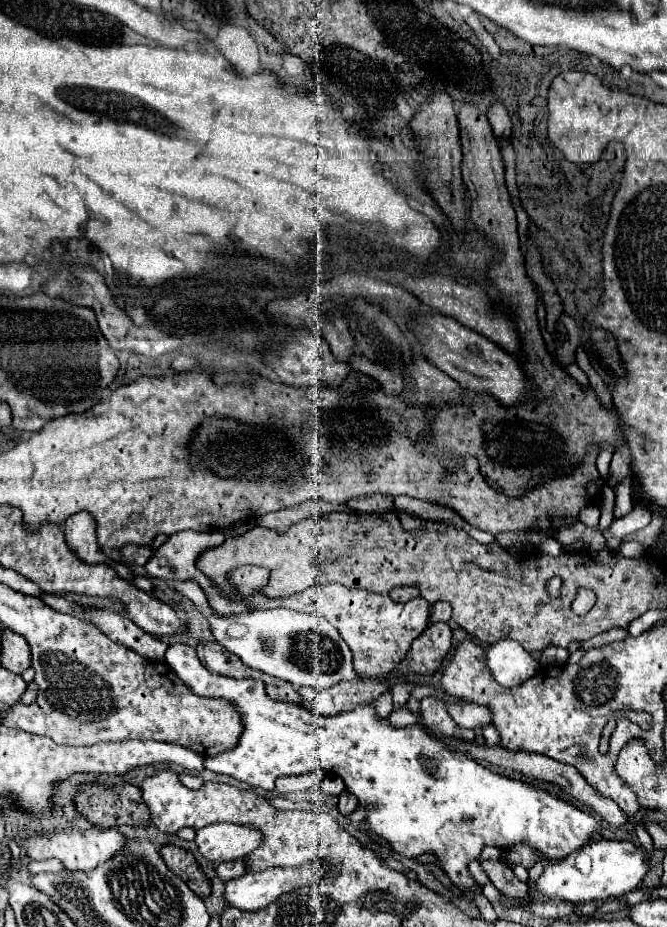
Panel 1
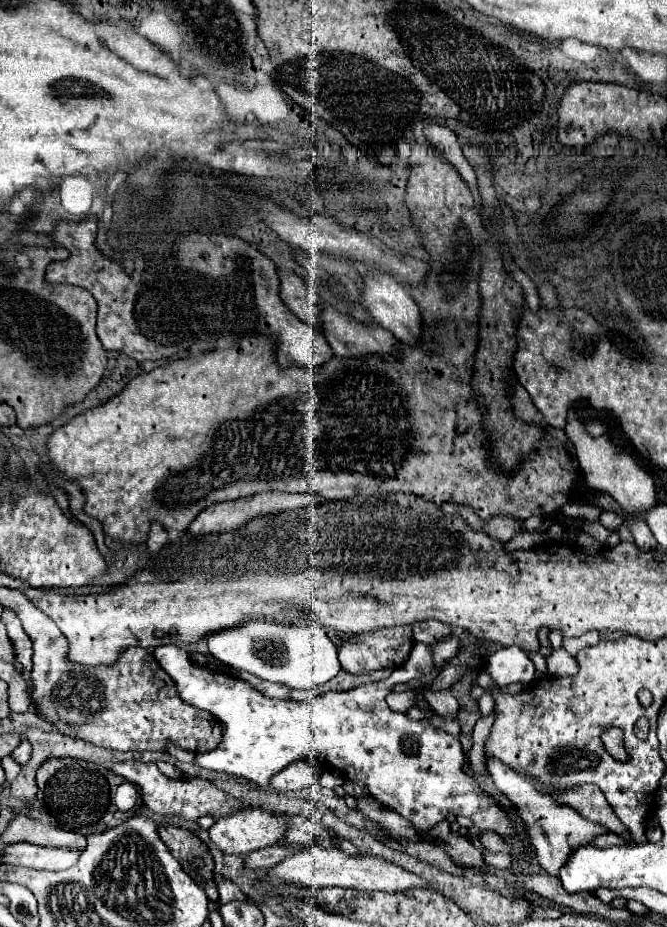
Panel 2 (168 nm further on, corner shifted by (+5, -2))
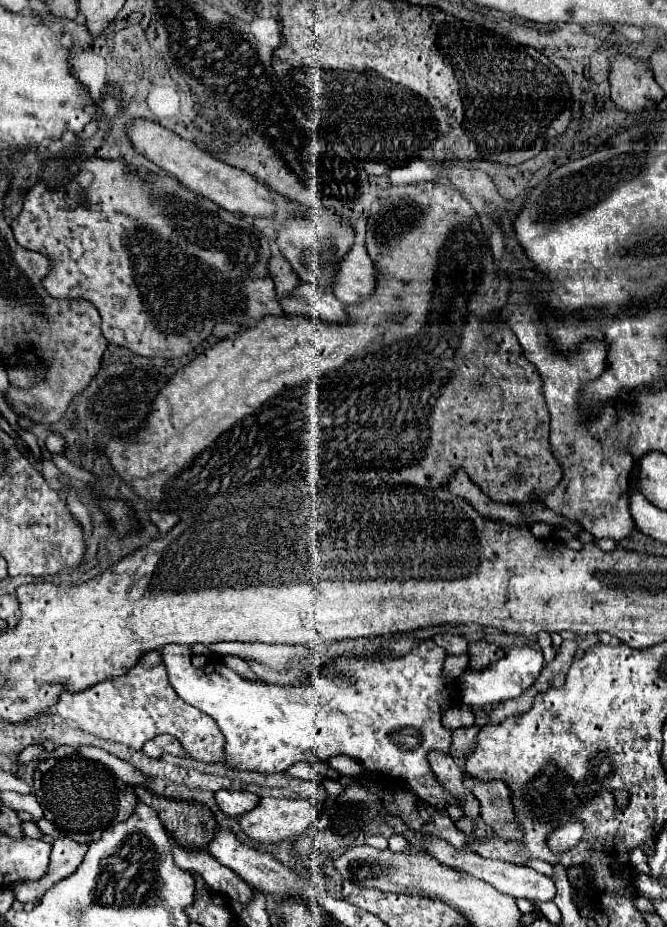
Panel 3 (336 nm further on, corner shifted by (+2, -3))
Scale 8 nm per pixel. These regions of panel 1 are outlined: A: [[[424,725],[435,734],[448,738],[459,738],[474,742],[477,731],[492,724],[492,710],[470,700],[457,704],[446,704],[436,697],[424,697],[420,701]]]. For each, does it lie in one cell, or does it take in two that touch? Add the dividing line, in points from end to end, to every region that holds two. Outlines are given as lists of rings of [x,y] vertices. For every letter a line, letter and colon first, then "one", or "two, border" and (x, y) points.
A: two, border (447, 704), (446, 709), (450, 716), (460, 726), (472, 728), (476, 731)

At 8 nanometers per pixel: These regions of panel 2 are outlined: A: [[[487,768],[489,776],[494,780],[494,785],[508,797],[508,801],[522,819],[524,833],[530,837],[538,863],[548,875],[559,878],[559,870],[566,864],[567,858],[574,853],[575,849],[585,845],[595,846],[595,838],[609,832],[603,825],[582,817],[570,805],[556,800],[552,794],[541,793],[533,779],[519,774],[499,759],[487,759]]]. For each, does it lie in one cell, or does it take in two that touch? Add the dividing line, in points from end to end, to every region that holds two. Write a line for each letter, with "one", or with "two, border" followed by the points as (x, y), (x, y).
A: one

